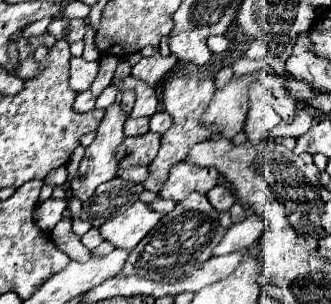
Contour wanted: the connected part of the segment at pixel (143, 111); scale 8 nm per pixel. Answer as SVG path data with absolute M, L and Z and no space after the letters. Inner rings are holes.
M126 77L122 83L118 83L118 89L126 91L126 89L134 89L136 91L136 103L134 103L134 109L130 113L132 119L138 119L138 117L152 117L156 111L158 111L158 99L156 99L156 91L138 81L136 77Z

